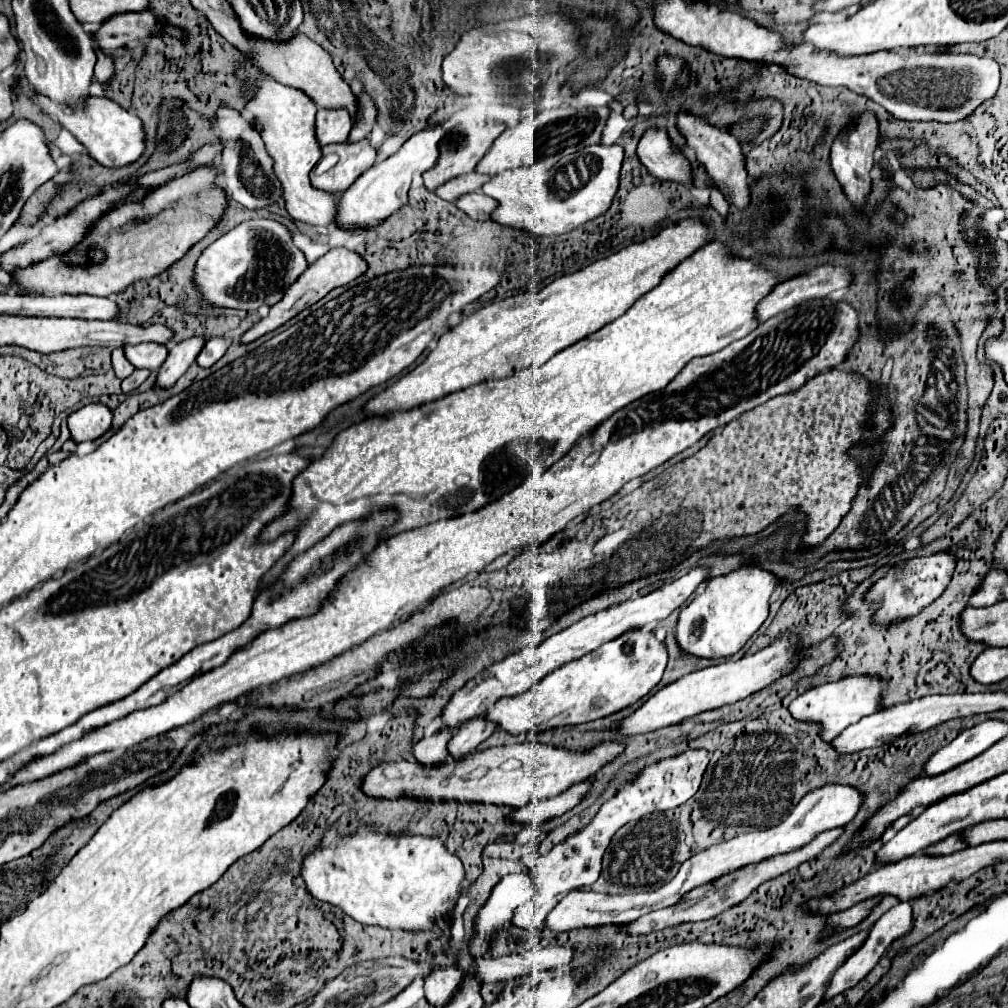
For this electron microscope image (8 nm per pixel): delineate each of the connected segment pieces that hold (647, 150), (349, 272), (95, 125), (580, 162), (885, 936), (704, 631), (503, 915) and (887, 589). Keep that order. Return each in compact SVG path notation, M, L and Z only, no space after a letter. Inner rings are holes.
M649 127L643 133L637 145L637 157L653 177L691 187L689 161L681 155L679 149L673 147L665 127Z
M345 247L331 249L331 251L325 253L321 259L317 259L313 265L307 267L307 271L285 291L283 299L271 307L269 315L263 317L259 323L255 323L255 325L241 337L241 343L251 343L251 341L259 339L261 335L275 331L277 327L281 327L283 323L287 323L289 319L293 319L297 313L301 313L303 309L311 307L313 303L317 303L319 299L323 299L331 289L355 281L359 275L363 275L365 269L367 269L367 263L363 263L363 259L359 259L359 255L355 255L353 251L349 251L349 249L345 249Z
M33 95L33 101L47 115L57 119L61 123L61 127L71 131L87 147L89 155L105 167L131 165L131 163L139 161L145 151L143 121L137 115L121 109L117 103L113 103L107 97L93 97L91 107L87 107L87 111L79 111L79 115L67 115L67 113L59 111L59 107L55 107L55 103L51 103L51 99L43 99L43 95Z
M591 145L585 147L583 151L577 151L575 155L559 159L547 171L545 169L537 171L533 167L519 167L497 173L483 185L483 191L499 201L497 209L491 213L491 219L501 225L525 229L533 235L569 233L575 227L603 215L609 209L619 189L621 161L623 161L621 145L611 145L611 147ZM585 199L589 199L589 203L585 203ZM521 205L531 205L531 207L521 207Z
M899 903L899 905L895 905L893 909L889 909L875 925L873 925L873 929L869 931L869 935L867 935L867 939L863 941L863 945L849 957L849 959L845 959L845 963L833 973L833 977L829 979L829 983L827 983L827 993L823 995L823 1001L829 1001L829 999L833 999L835 995L841 995L841 993L845 993L847 989L851 989L851 987L855 987L859 981L863 981L867 975L869 975L869 971L879 963L879 959L885 955L885 951L891 947L891 943L893 941L897 941L897 939L901 939L901 937L905 937L909 931L911 931L911 927L913 927L913 921L911 921L911 903Z
M741 567L739 571L733 571L723 577L715 577L707 583L705 593L701 593L693 603L689 603L685 609L681 609L677 617L677 629L675 639L683 653L693 657L705 657L705 659L719 659L719 657L731 657L735 655L749 639L751 635L763 625L769 613L769 597L777 587L777 577L761 571L759 567Z
M521 873L521 875L507 875L503 877L487 905L479 911L477 921L475 921L475 937L469 943L471 955L473 957L483 957L487 951L487 937L501 929L507 921L513 919L513 911L529 901L533 897L533 887L531 887L531 875L529 873Z
M939 553L927 559L915 559L915 563L909 563L903 573L895 573L895 577L891 573L885 579L877 581L867 593L867 601L883 603L883 607L873 615L873 621L883 625L917 615L923 607L931 605L943 593L943 587L947 587L951 577L951 567L955 567L955 559L951 559L951 553Z

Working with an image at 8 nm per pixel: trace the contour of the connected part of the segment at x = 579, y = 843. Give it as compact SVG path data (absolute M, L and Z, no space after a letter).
M697 749L697 751L685 751L683 755L673 757L673 759L659 761L647 767L633 783L625 785L623 791L617 793L613 799L605 801L599 813L591 819L591 823L583 831L555 845L547 855L535 859L535 867L529 869L533 875L535 893L537 893L535 899L549 901L551 897L565 895L569 891L593 885L601 873L601 857L611 841L611 835L629 821L637 821L655 811L675 809L683 805L685 801L689 801L701 785L701 777L705 773L709 757L711 757L709 751Z

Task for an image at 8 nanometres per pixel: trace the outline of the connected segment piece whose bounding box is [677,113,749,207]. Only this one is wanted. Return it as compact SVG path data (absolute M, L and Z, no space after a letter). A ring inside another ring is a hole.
M681 113L677 117L677 125L679 125L679 131L685 135L687 145L695 151L697 161L701 165L705 165L707 173L719 183L719 187L725 187L729 191L731 201L737 207L747 207L749 205L749 175L743 165L743 153L741 153L739 141L731 133L721 131L717 127L711 127L707 121L693 117L693 115L687 115L687 113Z

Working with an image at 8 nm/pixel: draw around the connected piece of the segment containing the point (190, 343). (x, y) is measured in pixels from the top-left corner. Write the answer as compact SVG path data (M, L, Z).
M203 337L185 339L181 343L175 343L169 349L167 359L159 367L155 389L171 389L179 381L179 377L189 369L189 365L195 361L195 357L199 355L203 343L205 343Z

